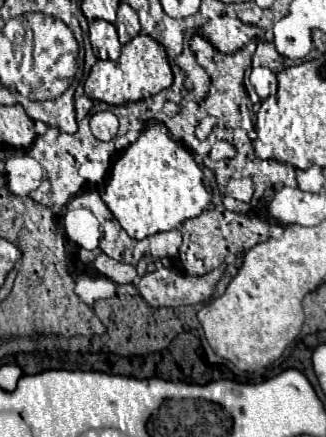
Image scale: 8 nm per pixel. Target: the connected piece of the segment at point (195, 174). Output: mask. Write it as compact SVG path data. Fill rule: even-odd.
M145 121L137 141L113 165L101 197L133 239L177 229L185 219L197 217L211 203L211 195L203 185L203 171L195 163L193 153L181 141L175 141L161 121Z

